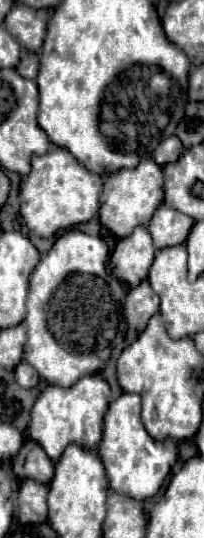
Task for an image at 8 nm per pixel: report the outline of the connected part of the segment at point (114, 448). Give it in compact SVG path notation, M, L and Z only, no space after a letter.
M123 393L109 405L109 411L105 413L99 457L105 463L111 489L129 495L137 501L143 501L147 497L153 497L170 475L173 463L178 459L178 446L182 441L153 439L145 431L139 413L141 413L141 397L135 393Z

